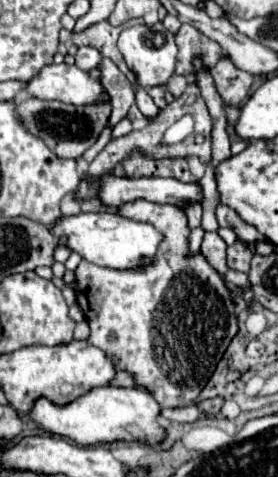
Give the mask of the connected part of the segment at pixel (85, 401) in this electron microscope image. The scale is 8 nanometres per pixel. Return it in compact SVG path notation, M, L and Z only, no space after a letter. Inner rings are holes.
M96 387L96 391L88 391L88 395L80 395L68 403L68 407L56 407L56 403L48 403L48 399L36 399L28 417L46 433L68 437L78 445L96 445L108 441L144 441L158 443L166 437L164 427L156 421L160 415L160 405L156 399L142 389L122 389L122 387Z

